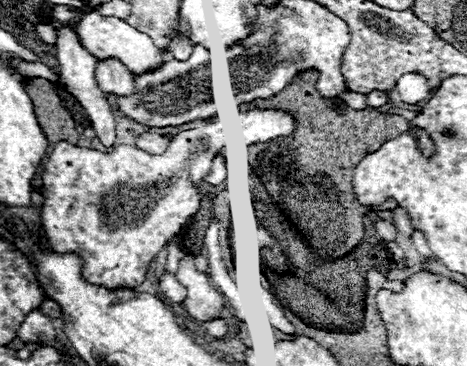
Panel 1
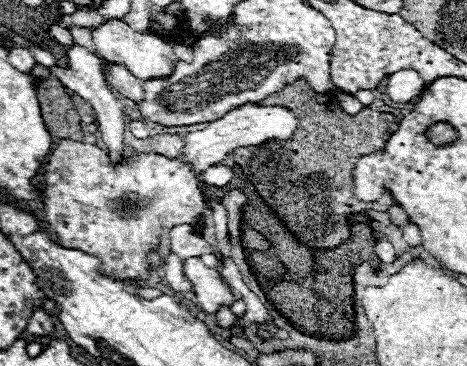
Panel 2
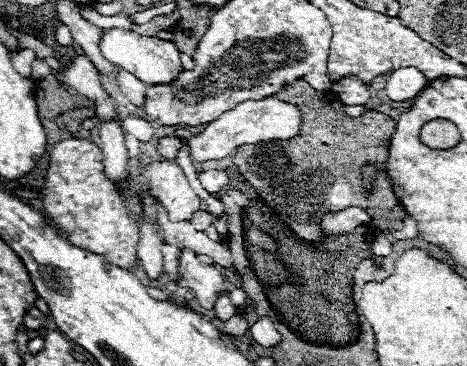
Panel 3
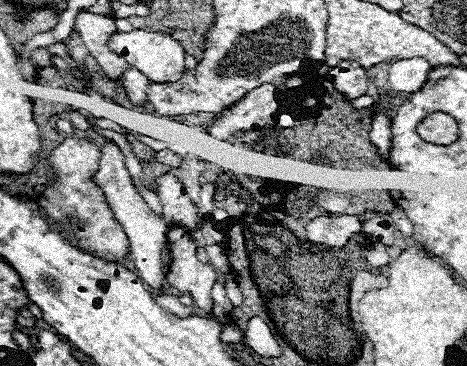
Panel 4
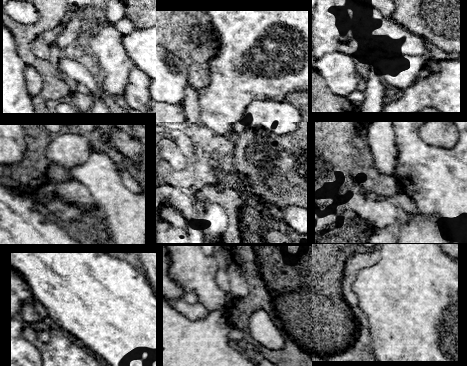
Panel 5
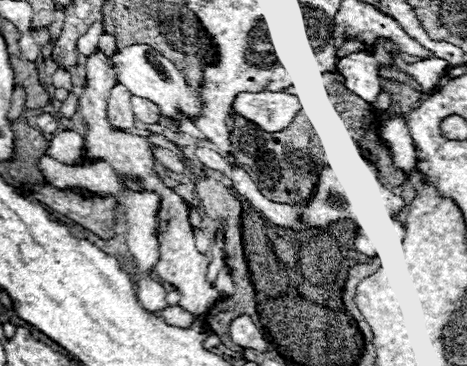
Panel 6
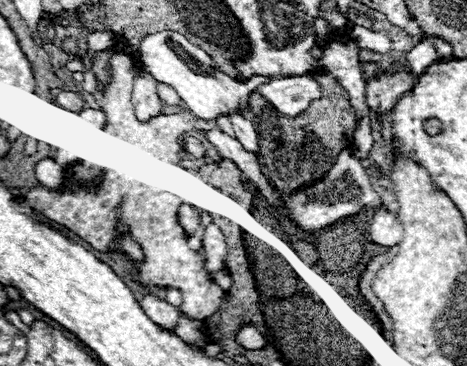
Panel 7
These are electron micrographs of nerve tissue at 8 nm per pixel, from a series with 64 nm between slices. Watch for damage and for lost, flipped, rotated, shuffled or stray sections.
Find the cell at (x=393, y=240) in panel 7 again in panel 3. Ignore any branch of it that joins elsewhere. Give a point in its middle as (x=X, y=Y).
(x=381, y=247)

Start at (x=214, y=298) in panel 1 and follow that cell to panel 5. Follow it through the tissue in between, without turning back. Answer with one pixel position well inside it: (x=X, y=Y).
(x=191, y=268)

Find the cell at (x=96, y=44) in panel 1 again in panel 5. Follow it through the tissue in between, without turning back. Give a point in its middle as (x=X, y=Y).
(x=158, y=77)

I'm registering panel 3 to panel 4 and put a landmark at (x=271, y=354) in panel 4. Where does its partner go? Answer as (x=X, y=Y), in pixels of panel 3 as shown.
(x=273, y=346)

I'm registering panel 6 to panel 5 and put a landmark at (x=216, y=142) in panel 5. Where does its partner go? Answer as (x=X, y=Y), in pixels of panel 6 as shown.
(x=209, y=144)

